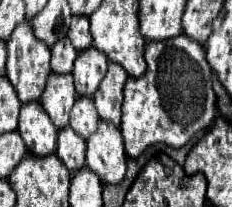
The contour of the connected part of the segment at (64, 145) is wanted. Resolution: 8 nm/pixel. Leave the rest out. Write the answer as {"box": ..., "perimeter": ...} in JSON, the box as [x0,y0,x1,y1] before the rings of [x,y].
{"box":[56,126,86,172],"perimeter":[[[66,126],[58,132],[56,154],[70,172],[78,172],[86,166],[86,140]]]}

